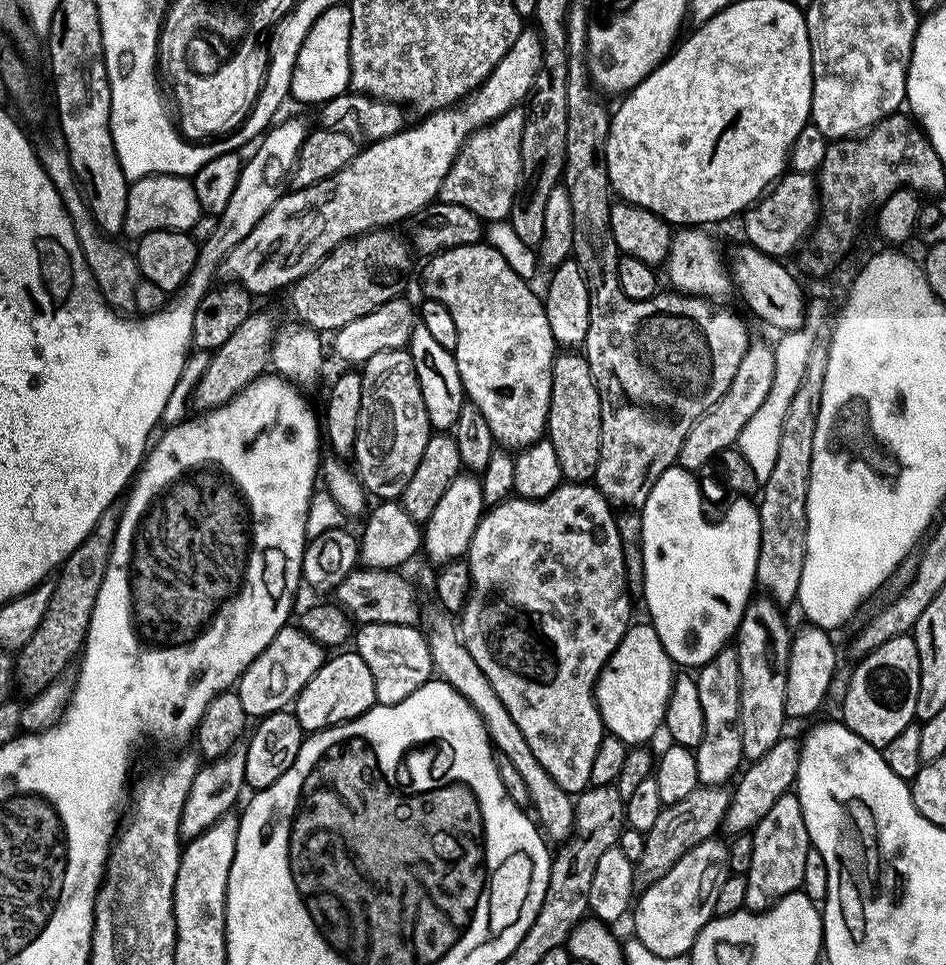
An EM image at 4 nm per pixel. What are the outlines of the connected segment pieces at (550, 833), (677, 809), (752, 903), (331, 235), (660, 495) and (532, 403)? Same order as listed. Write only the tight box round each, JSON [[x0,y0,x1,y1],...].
[[422,606,576,841],[634,783,731,889],[744,791,810,912],[222,26,543,298],[639,466,760,670],[424,242,558,450]]

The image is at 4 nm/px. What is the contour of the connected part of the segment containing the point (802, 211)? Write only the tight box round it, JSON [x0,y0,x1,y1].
[743,171,820,258]

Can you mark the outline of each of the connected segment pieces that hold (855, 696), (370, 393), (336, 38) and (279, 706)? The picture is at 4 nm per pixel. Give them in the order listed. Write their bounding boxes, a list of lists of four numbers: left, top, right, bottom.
[[842,635,920,750],[354,348,433,501],[288,2,352,104],[234,626,326,718]]

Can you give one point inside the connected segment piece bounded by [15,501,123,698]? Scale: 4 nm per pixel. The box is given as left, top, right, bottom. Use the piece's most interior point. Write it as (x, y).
(60, 636)

